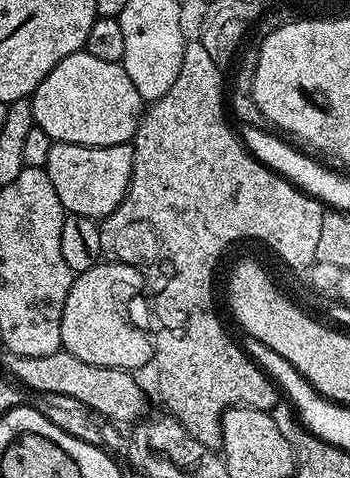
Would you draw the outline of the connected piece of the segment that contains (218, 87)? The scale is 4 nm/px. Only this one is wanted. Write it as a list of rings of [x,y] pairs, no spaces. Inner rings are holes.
[[[200,41],[187,42],[184,61],[180,73],[176,73],[176,81],[172,81],[172,89],[143,110],[132,140],[134,164],[130,188],[116,210],[100,223],[100,249],[107,260],[127,263],[140,274],[150,275],[146,283],[154,283],[154,287],[166,287],[170,279],[182,279],[182,283],[190,283],[190,295],[202,299],[202,327],[194,323],[194,327],[170,327],[170,331],[153,328],[152,368],[158,374],[158,395],[166,406],[163,408],[184,425],[200,445],[211,449],[222,446],[222,415],[227,407],[270,411],[280,402],[280,391],[273,380],[237,342],[230,340],[229,333],[218,320],[218,311],[214,308],[214,270],[218,267],[218,258],[241,239],[259,239],[291,267],[291,272],[297,273],[318,261],[320,229],[327,213],[320,200],[306,195],[285,176],[246,152],[245,145],[226,124],[228,111],[224,106],[222,75],[223,68],[212,61],[208,49],[204,49]]]

